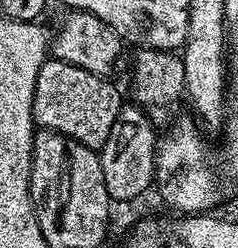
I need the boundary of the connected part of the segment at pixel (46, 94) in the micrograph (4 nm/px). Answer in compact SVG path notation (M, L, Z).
M61 59L46 60L40 67L40 75L36 75L36 91L32 95L35 126L71 137L95 151L101 150L124 104L117 87L104 78L85 65L73 65Z

